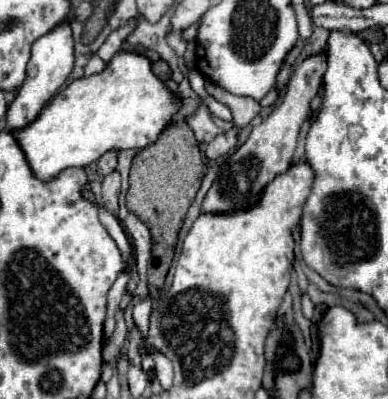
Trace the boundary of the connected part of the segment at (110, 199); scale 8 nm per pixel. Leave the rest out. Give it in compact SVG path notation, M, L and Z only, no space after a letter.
M117 170L103 178L103 202L105 202L105 208L113 214L119 208L119 188L121 188L121 176Z

